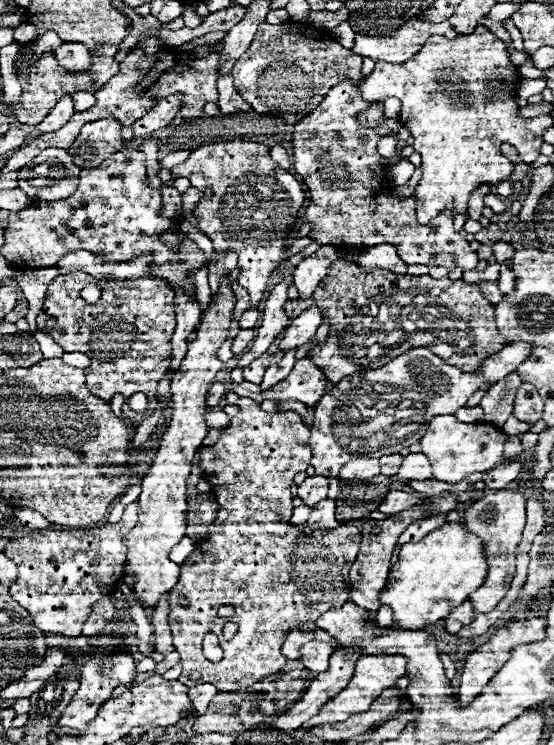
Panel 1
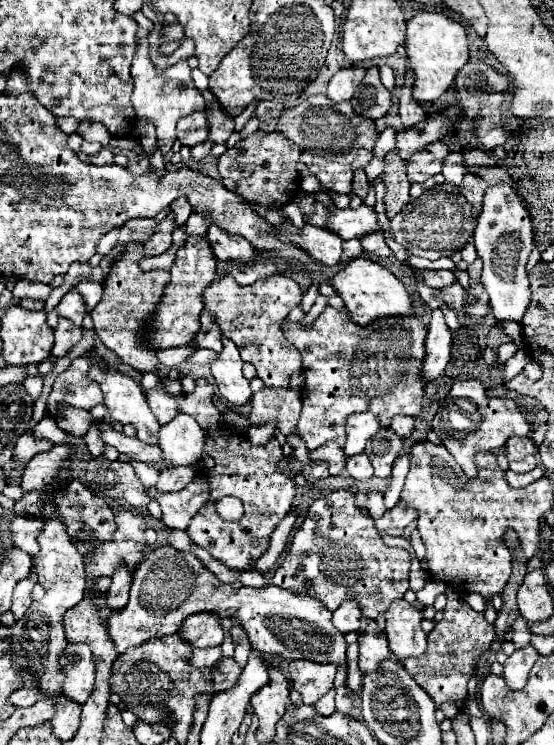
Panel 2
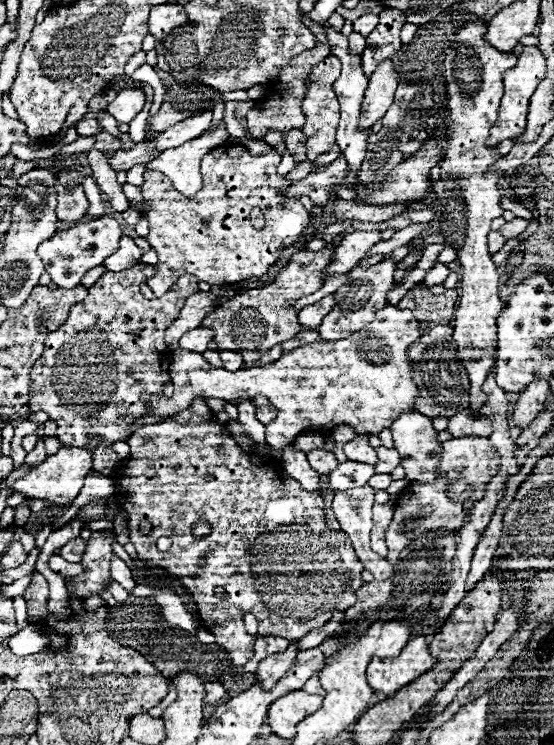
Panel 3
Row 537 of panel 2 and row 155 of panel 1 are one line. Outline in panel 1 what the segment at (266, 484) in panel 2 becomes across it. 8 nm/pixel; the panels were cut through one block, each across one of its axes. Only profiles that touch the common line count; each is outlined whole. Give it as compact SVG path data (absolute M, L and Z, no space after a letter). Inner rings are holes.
M244 140L216 142L196 148L170 172L188 178L190 184L202 192L194 210L198 228L214 242L218 254L238 254L238 284L248 288L252 306L260 306L268 280L288 258L286 246L296 232L304 204L300 182L286 170L278 168L270 158L270 148Z

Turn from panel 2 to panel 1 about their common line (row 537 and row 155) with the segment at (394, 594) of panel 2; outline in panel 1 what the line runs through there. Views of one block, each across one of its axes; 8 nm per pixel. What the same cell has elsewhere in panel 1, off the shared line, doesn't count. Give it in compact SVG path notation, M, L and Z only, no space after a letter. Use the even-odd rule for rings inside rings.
M364 78L356 82L342 80L338 86L330 88L320 106L294 126L294 170L302 176L312 194L312 204L304 214L304 220L314 224L310 238L316 244L358 248L388 242L400 248L400 258L406 264L444 266L448 270L454 270L456 266L464 270L476 268L480 258L470 248L470 242L452 228L454 218L450 216L450 210L438 216L432 226L422 226L414 220L417 217L413 197L398 200L392 194L391 198L386 194L386 174L374 174L382 170L376 144L380 138L402 126L398 120L390 120L380 122L374 128L364 128L356 120L358 112L370 106L360 96L362 80Z

